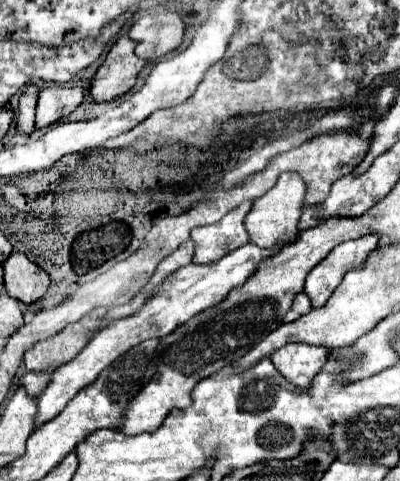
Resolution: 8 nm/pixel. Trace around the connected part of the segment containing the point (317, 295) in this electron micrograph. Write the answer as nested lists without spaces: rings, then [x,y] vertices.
[[[366,234],[362,238],[348,240],[336,246],[306,278],[304,292],[310,296],[312,306],[324,306],[334,288],[342,282],[344,274],[354,266],[358,268],[374,248],[378,248],[376,234]]]

